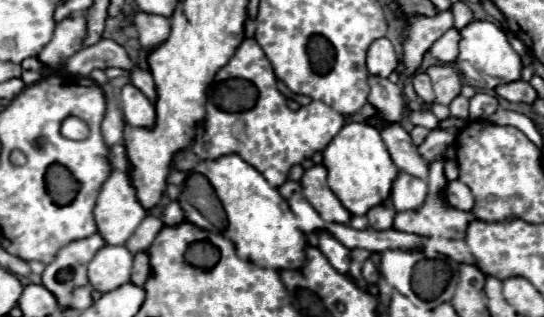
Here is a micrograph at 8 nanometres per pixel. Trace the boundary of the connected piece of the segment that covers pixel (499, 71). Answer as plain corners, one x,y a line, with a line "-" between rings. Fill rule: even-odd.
473,20
459,30
459,56
455,68
461,72
467,84
475,88
497,88
499,84
509,84
521,78
523,62
519,54
511,48
507,34
501,26
487,20

